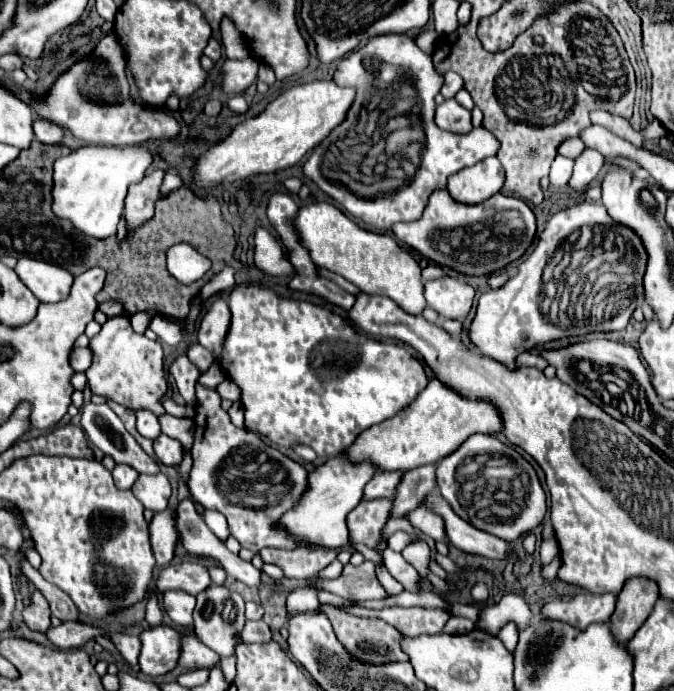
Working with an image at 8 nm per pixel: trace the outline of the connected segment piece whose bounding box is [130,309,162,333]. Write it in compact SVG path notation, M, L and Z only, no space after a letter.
M140 311L140 313L136 313L136 315L132 315L130 317L130 323L132 323L132 329L136 329L136 331L140 331L140 333L144 333L146 331L146 327L150 325L150 321L152 321L152 317L156 317L156 315L162 315L160 311Z

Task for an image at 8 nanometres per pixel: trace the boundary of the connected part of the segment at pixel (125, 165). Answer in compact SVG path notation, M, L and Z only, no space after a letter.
M84 145L54 163L54 187L52 187L52 213L58 219L66 219L80 233L88 233L94 239L106 239L116 235L116 223L124 211L124 197L128 185L142 181L144 171L152 163L148 149L130 147L100 147Z

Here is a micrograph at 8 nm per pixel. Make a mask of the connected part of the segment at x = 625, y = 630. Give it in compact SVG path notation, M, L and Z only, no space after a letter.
M638 577L628 581L616 599L616 611L608 623L614 639L618 643L628 643L652 613L656 601L658 593L654 581L644 581Z

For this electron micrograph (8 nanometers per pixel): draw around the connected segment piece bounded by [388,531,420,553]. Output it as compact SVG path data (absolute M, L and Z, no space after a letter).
M396 531L390 539L388 539L388 547L396 553L402 553L402 549L414 541L418 541L420 537L418 535L412 535L412 533L406 533L406 531Z

